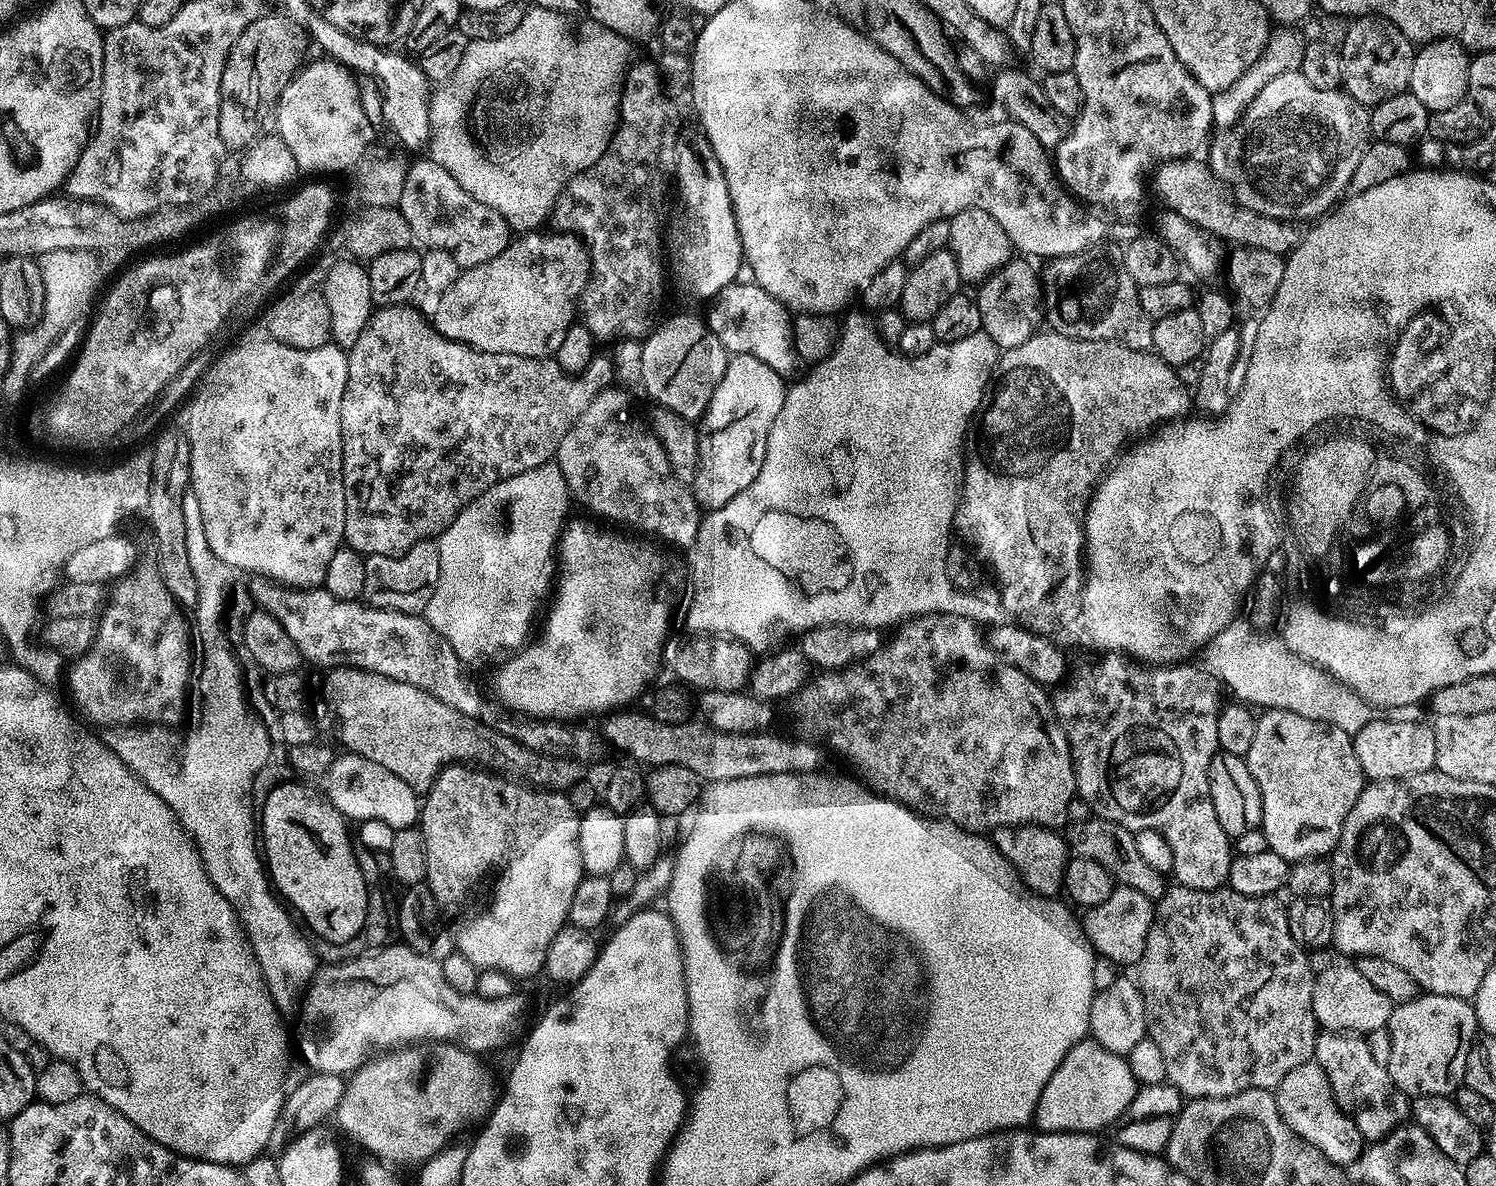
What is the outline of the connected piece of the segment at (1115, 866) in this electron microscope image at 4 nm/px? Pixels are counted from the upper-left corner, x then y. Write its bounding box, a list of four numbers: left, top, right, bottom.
[1066,818,1166,902]

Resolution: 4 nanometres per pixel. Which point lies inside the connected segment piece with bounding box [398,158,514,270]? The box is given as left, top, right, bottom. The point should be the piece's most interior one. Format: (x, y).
(442, 216)

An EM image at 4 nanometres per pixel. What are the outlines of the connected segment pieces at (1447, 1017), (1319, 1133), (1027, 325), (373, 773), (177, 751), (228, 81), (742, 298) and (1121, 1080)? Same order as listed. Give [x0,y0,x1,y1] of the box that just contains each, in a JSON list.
[[1387,994,1478,1098],[1274,1059,1366,1166],[975,258,1042,350],[326,752,421,829],[102,552,318,1010],[218,14,310,150],[707,282,798,377],[1035,1039,1137,1134]]

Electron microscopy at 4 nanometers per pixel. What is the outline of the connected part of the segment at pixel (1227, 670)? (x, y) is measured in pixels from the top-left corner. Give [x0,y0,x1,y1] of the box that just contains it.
[1203,618,1377,734]

